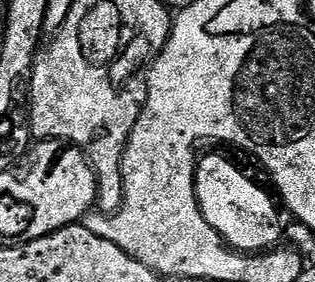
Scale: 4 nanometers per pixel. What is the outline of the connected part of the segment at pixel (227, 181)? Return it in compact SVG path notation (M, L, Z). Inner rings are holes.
M214 153L199 158L194 185L205 221L237 252L263 252L277 246L282 231L280 215L269 195L230 160Z

